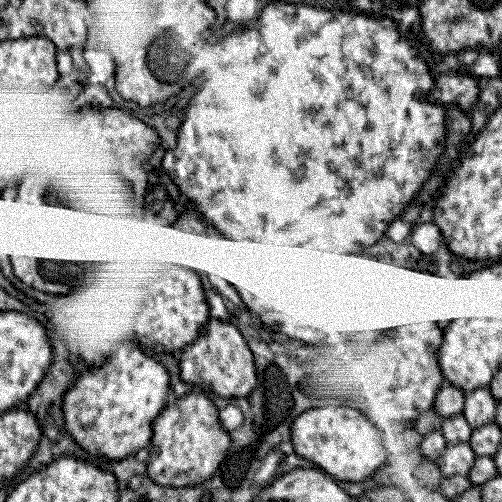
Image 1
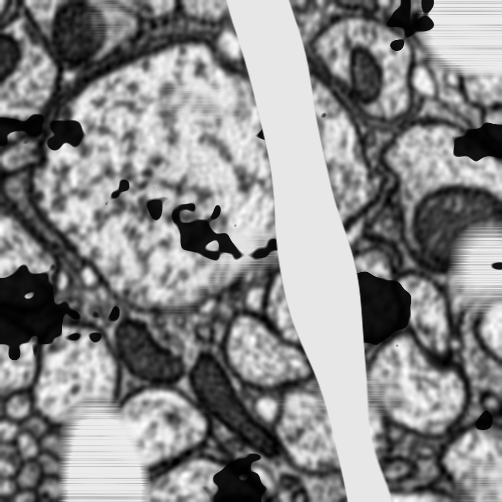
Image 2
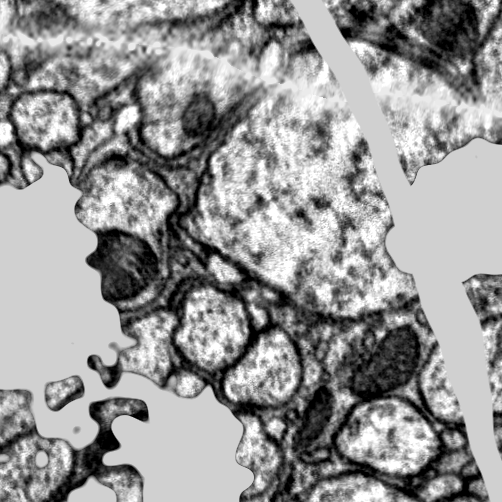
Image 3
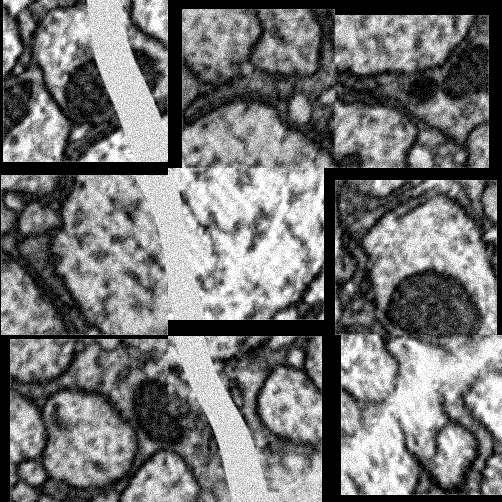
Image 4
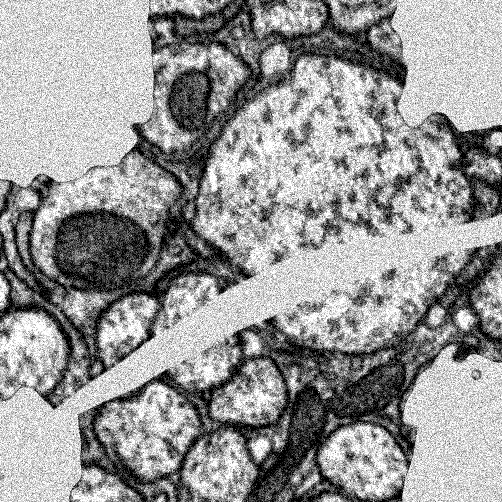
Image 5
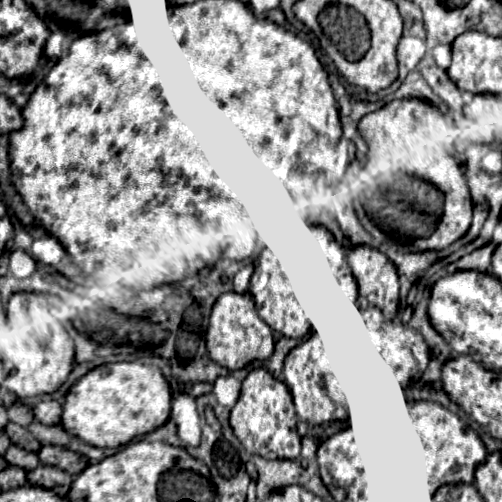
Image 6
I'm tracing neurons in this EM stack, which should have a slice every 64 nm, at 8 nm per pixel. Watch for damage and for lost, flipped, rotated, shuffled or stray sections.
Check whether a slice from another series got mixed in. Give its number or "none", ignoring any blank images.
none

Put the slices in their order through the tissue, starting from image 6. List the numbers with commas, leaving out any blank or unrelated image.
6, 1, 5, 2, 3, 4

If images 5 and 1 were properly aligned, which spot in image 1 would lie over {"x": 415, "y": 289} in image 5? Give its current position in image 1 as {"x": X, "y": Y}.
{"x": 374, "y": 207}

